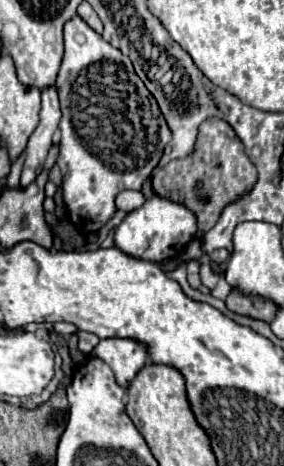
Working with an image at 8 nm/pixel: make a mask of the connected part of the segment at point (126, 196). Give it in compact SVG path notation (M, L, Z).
M122 191L118 197L116 197L116 207L130 213L134 209L138 209L142 203L144 203L144 195L140 191Z

